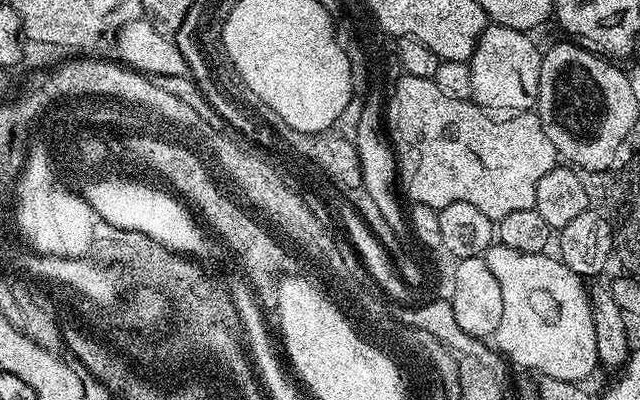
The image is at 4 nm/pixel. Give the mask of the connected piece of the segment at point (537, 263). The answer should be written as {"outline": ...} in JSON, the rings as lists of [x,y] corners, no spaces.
{"outline":[[[495,245],[486,250],[484,258],[500,284],[504,301],[504,314],[492,337],[497,350],[514,367],[527,367],[539,376],[585,381],[599,362],[594,314],[583,276],[572,273],[550,253],[521,255],[516,249]]]}

